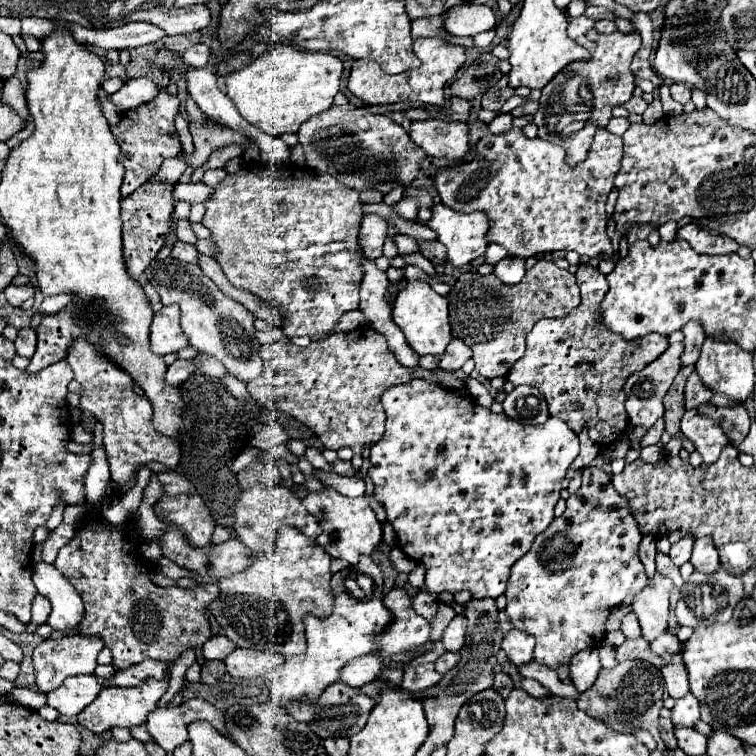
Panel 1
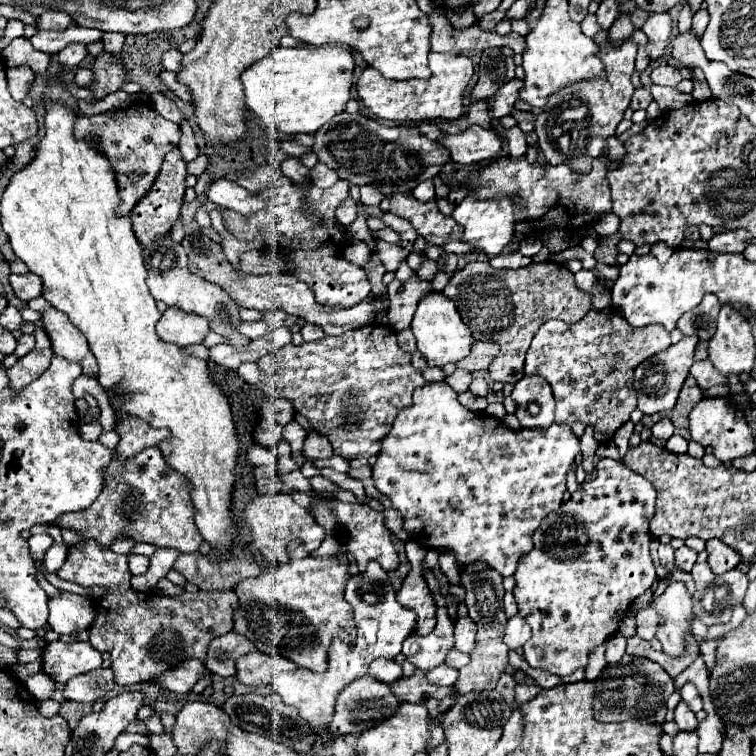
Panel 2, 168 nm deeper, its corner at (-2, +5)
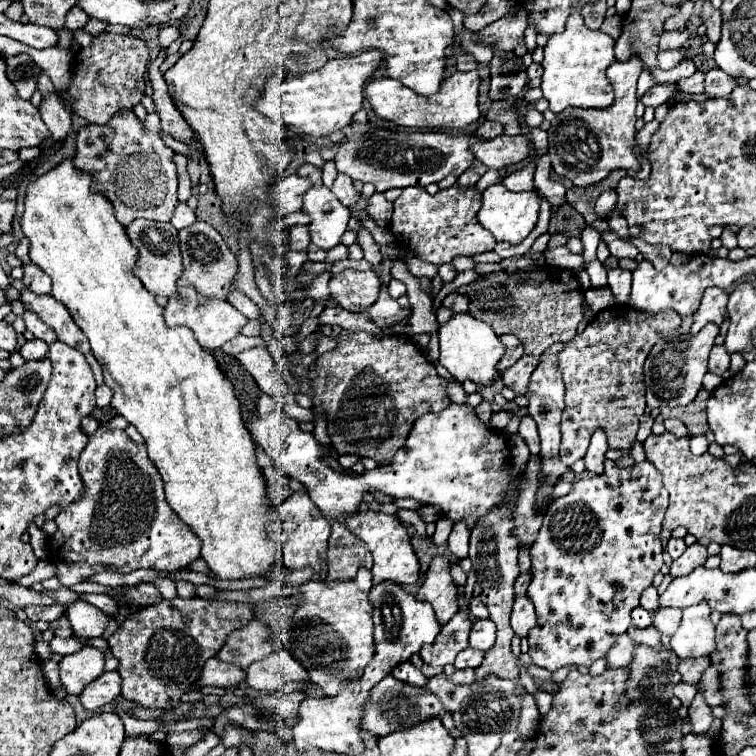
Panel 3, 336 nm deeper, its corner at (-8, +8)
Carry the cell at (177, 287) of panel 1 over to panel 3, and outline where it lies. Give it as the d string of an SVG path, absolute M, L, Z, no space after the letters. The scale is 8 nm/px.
M133 220L131 224L125 226L125 232L131 240L131 244L139 250L137 264L135 264L135 276L143 282L143 286L155 294L155 296L165 296L171 298L171 294L177 292L175 280L183 272L181 264L181 252L179 252L179 240L177 240L177 230L169 222L151 222L151 220Z

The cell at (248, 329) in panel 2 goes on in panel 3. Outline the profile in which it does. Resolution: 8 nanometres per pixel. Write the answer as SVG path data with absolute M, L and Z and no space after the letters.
M183 286L183 288L179 288L179 292L175 296L169 298L169 302L165 306L165 322L167 322L167 326L191 328L195 334L195 340L205 350L215 350L215 348L221 348L227 340L235 338L241 332L241 328L247 324L247 318L239 310L235 310L229 302L203 296L193 286Z

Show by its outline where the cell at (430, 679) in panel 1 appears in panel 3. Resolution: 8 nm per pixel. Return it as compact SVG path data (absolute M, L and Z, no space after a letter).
M447 666L445 676L453 684L473 684L475 682L475 670L457 670L455 666Z

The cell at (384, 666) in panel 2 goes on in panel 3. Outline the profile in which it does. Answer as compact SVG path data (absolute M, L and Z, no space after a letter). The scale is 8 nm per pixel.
M411 662L407 664L399 664L399 668L395 668L393 672L395 678L399 678L401 682L407 682L407 684L413 684L413 686L423 686L427 684L427 676L423 676L423 672L419 668L415 668Z

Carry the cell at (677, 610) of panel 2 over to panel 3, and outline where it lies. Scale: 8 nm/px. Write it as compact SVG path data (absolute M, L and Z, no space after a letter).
M707 602L703 604L695 604L691 608L683 608L683 624L679 626L679 630L671 636L671 650L679 656L679 658L697 658L697 656L709 656L715 650L715 626L709 618L711 610L707 606Z

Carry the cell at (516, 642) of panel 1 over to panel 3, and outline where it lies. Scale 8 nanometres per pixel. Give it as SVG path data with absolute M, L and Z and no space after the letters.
M519 596L515 598L513 604L513 614L511 614L511 626L515 630L515 634L519 636L527 636L529 630L537 624L537 616L535 616L535 606L531 602L529 596Z

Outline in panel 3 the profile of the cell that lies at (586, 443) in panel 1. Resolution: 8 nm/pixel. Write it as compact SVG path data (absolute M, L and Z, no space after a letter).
M597 430L591 438L591 446L583 458L587 472L593 474L603 474L603 462L605 462L605 452L609 450L607 446L607 436L603 430Z

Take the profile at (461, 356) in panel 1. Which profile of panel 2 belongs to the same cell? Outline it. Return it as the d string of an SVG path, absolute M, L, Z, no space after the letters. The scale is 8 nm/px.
M473 341L471 353L465 359L457 361L457 367L471 371L471 373L483 371L489 367L489 363L491 363L493 355L497 355L497 351L499 351L497 343L493 343L493 341Z

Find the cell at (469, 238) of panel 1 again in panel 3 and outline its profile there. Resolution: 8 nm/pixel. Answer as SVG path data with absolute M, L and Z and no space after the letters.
M495 184L483 192L483 208L479 210L479 222L485 230L489 230L497 242L509 242L519 244L523 242L529 232L535 228L539 218L539 206L541 196L539 192L509 192L503 184Z

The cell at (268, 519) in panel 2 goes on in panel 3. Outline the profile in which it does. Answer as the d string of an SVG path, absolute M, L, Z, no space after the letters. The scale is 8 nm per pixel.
M305 490L293 492L279 508L275 508L273 524L275 524L275 528L279 528L279 532L269 532L269 538L281 548L285 566L289 570L299 570L299 568L311 566L319 574L321 558L325 558L325 552L327 552L331 524L327 518L323 518L323 514L315 506L315 502L309 500L307 492Z

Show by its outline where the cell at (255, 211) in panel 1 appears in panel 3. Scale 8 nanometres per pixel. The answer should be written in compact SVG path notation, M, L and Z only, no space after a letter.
M345 270L331 278L329 290L339 306L351 312L361 312L377 302L381 280L373 270L367 272Z

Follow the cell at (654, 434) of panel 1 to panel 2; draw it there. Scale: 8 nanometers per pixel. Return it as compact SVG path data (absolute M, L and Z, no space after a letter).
M663 417L663 419L659 419L653 427L651 427L651 433L653 433L653 437L655 439L661 439L661 441L667 441L671 435L673 435L673 423L667 419L667 417Z

